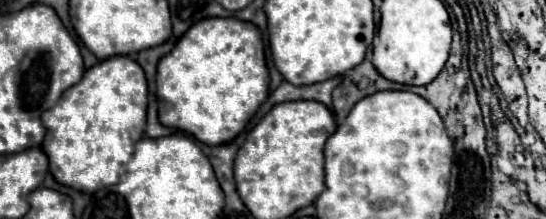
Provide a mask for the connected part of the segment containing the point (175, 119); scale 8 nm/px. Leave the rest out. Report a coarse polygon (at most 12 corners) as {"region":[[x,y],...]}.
{"region":[[207,17],[157,65],[159,121],[233,141],[269,95],[261,31]]}

